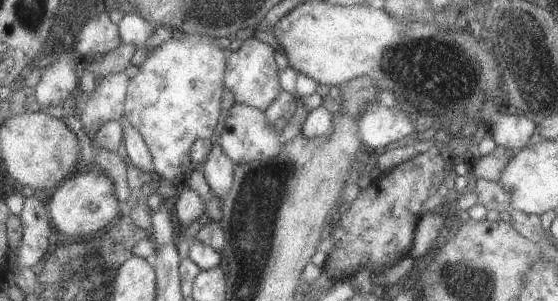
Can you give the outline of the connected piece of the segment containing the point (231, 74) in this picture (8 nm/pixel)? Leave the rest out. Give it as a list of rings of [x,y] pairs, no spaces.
[[[254,37],[246,39],[244,45],[230,55],[230,65],[226,71],[226,89],[234,93],[236,103],[258,107],[262,111],[270,109],[278,95],[284,91],[280,85],[280,71],[276,63],[276,49],[272,49],[268,43],[262,43]]]

